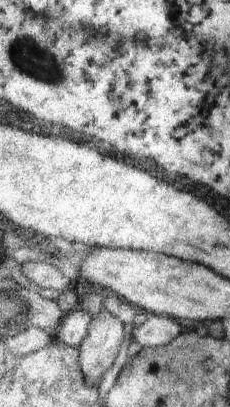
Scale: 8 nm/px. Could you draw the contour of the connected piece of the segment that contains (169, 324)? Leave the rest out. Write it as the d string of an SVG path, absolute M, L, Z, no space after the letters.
M152 314L143 325L136 327L134 340L142 348L155 349L173 343L184 332L185 328L175 318Z

